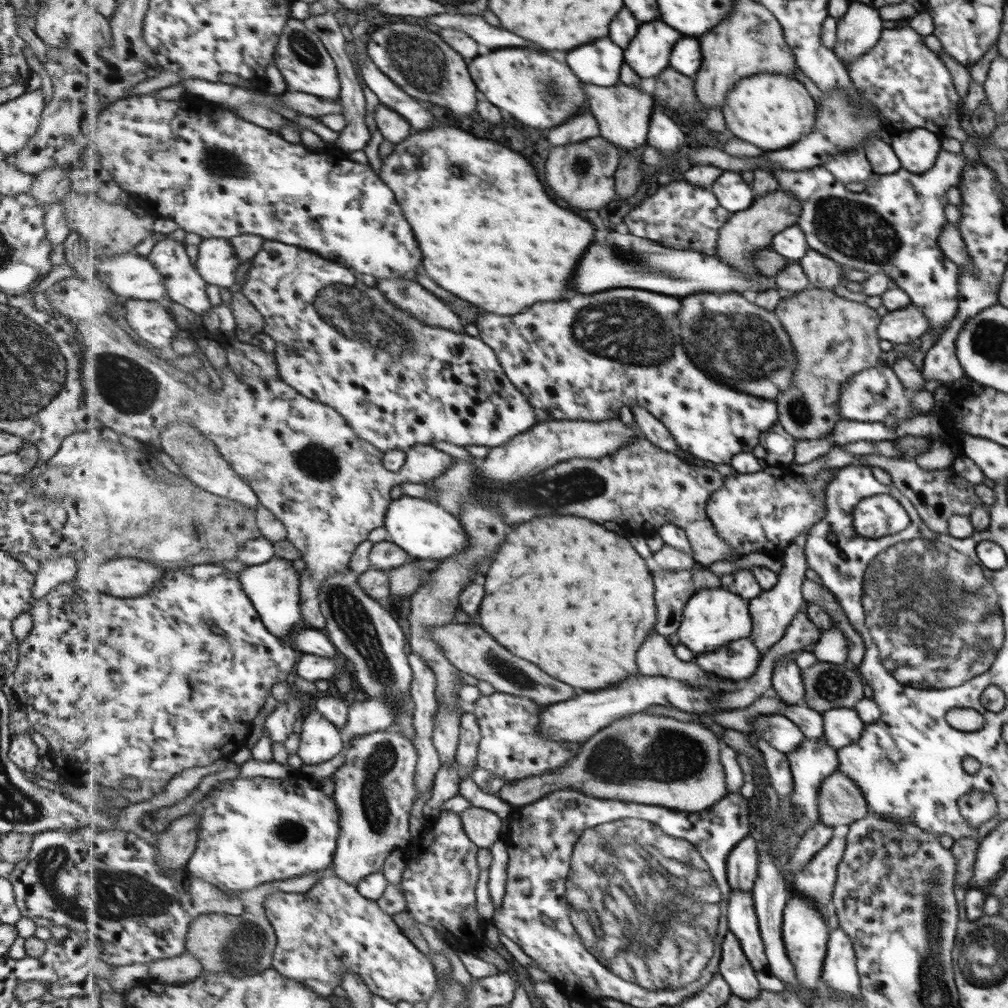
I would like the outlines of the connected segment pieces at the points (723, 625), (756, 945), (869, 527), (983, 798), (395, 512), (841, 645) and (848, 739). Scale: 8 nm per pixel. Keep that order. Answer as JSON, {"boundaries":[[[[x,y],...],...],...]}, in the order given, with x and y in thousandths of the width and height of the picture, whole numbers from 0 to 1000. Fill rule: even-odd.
{"boundaries":[[[[706,581],[694,585],[685,593],[679,604],[677,620],[672,627],[674,637],[691,650],[707,648],[715,641],[745,631],[744,597],[727,584]]],[[[727,883],[722,897],[722,918],[731,933],[736,936],[749,964],[761,962],[750,907],[745,893],[745,884]]],[[[879,490],[851,496],[842,515],[849,530],[860,535],[872,535],[894,528],[903,517],[898,505]]],[[[963,784],[962,787],[955,788],[949,798],[959,818],[964,820],[970,820],[981,813],[985,813],[989,801],[985,787],[971,784]]],[[[400,490],[387,500],[381,524],[384,526],[386,536],[402,545],[406,552],[414,555],[438,557],[466,544],[466,530],[459,519],[429,496]]],[[[825,617],[825,621],[820,625],[814,626],[805,648],[813,657],[824,659],[840,658],[840,640],[828,617]]],[[[824,702],[814,707],[816,736],[827,743],[836,742],[850,735],[858,718],[851,712],[848,703]]]]}

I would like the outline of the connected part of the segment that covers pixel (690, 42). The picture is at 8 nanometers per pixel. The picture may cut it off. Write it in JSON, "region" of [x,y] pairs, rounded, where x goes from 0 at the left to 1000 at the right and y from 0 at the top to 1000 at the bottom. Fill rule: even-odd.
{"region":[[[679,37],[669,46],[665,65],[685,76],[690,76],[696,67],[698,56],[692,37]]]}

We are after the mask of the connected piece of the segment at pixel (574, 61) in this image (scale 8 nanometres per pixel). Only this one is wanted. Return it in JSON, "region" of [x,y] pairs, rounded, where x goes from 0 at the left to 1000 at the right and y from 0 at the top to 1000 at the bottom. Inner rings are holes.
{"region":[[[594,38],[594,42],[566,50],[563,62],[566,62],[566,67],[580,83],[607,86],[617,79],[621,49],[606,38]]]}

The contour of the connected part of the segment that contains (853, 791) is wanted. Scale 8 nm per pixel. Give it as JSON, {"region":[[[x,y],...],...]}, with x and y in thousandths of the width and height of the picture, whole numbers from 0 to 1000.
{"region":[[[828,763],[813,776],[811,804],[812,812],[818,819],[841,819],[861,807],[860,798],[848,780],[832,763]]]}

